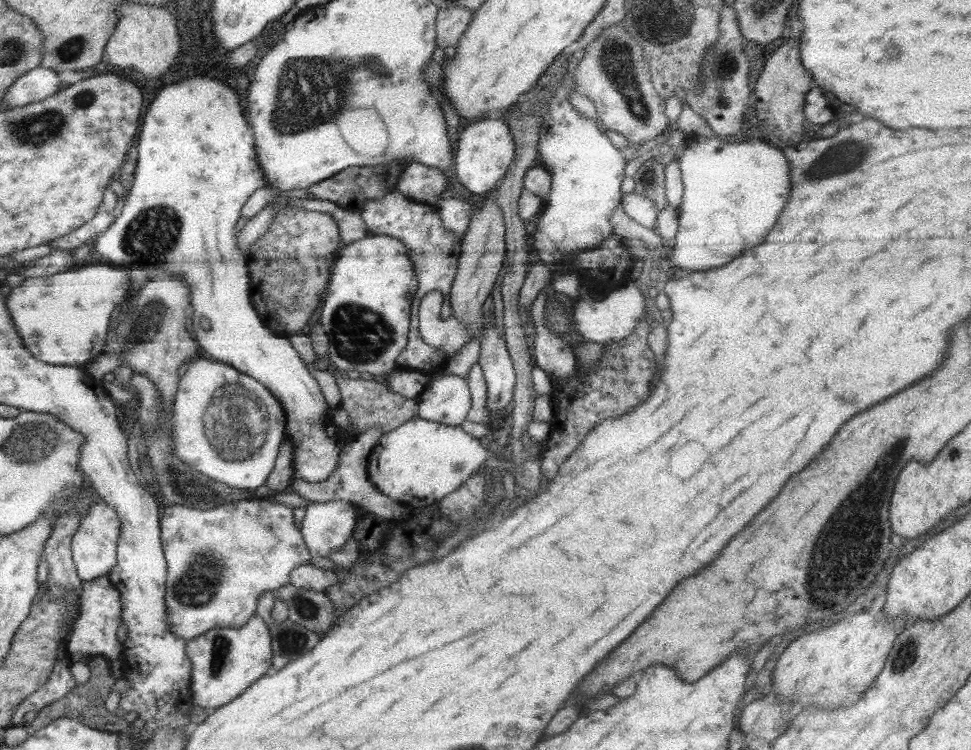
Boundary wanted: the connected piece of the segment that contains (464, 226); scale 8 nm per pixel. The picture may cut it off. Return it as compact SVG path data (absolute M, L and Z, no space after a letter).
M446 195L440 197L435 202L434 207L437 209L438 216L440 216L444 228L460 234L462 239L462 236L468 230L473 213L473 206L462 199Z

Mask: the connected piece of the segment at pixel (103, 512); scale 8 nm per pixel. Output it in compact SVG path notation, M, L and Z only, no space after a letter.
M92 502L86 510L80 526L71 541L71 553L81 581L106 576L117 563L117 544L120 532L120 518L112 506L106 502Z

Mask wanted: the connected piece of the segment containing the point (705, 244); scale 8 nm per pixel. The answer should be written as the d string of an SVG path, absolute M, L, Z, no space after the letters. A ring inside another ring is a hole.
M692 134L687 136L684 153L678 161L684 192L682 203L678 206L678 231L670 242L672 253L668 255L674 265L695 272L715 270L737 258L742 250L758 246L764 240L766 232L774 226L778 214L782 212L786 192L790 188L790 164L780 149L754 138L726 142L719 137Z

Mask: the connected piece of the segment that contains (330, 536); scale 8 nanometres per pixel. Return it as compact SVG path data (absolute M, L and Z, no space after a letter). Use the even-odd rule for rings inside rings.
M328 500L321 503L308 504L302 517L301 536L311 556L330 558L332 551L338 551L346 541L350 540L357 525L360 511L357 505L347 500Z

